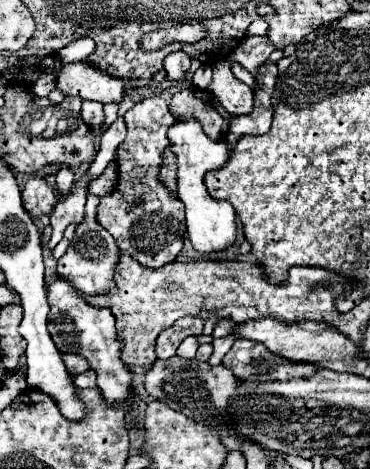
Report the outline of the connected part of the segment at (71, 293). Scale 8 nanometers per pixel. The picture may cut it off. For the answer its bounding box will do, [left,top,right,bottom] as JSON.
[46,276,132,404]

